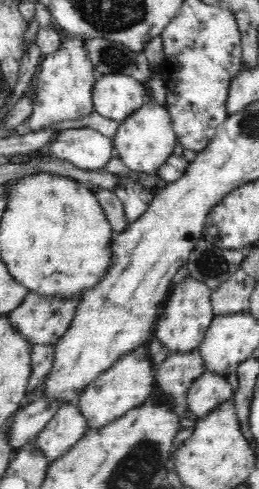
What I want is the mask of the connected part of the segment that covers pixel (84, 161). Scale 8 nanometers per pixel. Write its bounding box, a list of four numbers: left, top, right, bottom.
[48,127,113,170]

